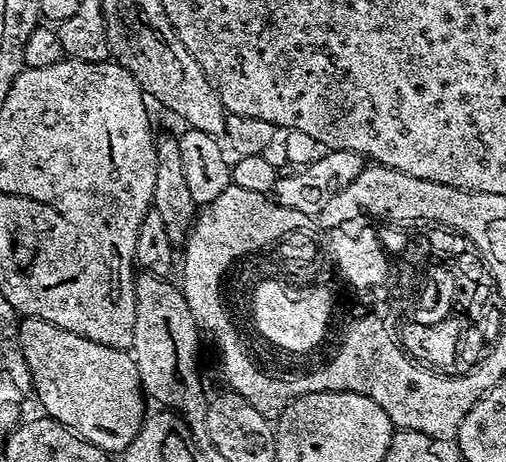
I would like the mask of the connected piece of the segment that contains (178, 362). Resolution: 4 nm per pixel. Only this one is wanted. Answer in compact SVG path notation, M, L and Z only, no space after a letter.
M137 273L136 311L130 331L130 350L140 368L141 383L147 386L150 394L152 389L160 404L178 411L193 435L200 436L205 433L204 417L210 401L209 395L204 395L204 382L200 379L202 334L187 307L181 287L175 281L167 282L156 274L159 273Z

